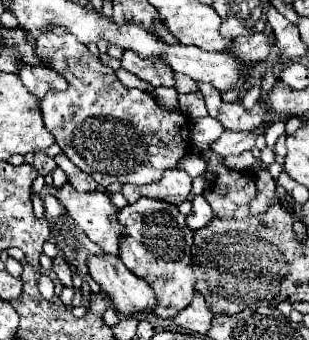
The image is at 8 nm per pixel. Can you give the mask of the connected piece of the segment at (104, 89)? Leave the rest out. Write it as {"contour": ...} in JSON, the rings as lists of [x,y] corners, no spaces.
{"contour":[[[47,31],[37,39],[37,55],[47,61],[51,69],[63,75],[69,83],[67,91],[49,91],[45,99],[39,103],[43,113],[43,123],[47,131],[55,137],[55,143],[63,149],[63,153],[85,173],[89,173],[99,185],[107,187],[111,183],[135,183],[145,185],[159,181],[163,171],[173,169],[177,161],[189,149],[189,125],[181,121],[179,111],[167,111],[157,101],[139,89],[127,89],[119,83],[113,69],[101,65],[101,61],[77,41],[75,35],[55,35]]]}

